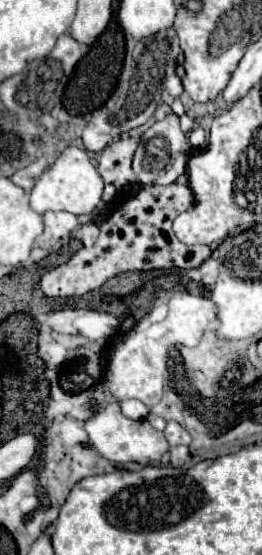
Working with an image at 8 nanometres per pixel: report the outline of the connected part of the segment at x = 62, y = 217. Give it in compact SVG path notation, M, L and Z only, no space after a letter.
M46 212L44 214L44 232L38 238L42 248L50 248L62 236L68 236L78 226L78 218L68 212Z

